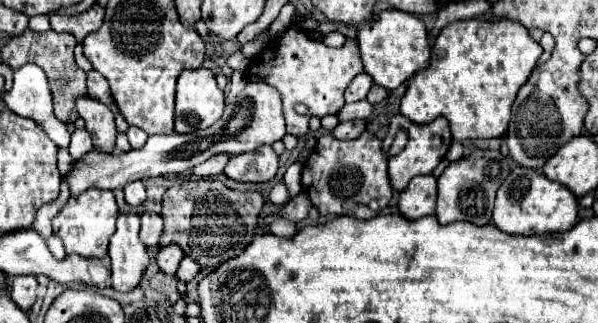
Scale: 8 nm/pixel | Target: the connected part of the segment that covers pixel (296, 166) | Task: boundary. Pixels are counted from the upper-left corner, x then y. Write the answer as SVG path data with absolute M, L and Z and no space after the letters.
M295 161L295 163L289 165L289 169L287 169L285 177L283 177L283 181L285 181L291 197L295 197L301 191L301 169L303 169L301 161Z

